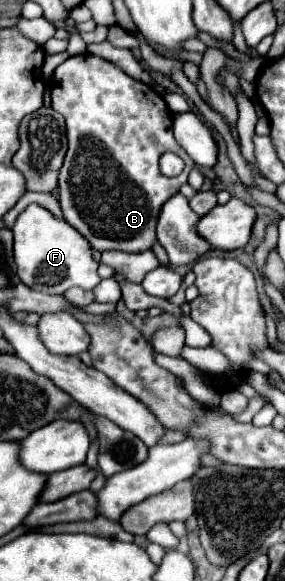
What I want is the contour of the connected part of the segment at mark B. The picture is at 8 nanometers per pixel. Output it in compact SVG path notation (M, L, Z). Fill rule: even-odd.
M94 54L70 56L66 62L62 62L56 68L52 80L54 80L52 108L64 114L66 134L68 134L68 154L64 158L64 166L60 168L60 182L58 182L64 218L72 222L72 226L88 242L92 242L92 248L98 252L150 250L158 242L156 222L164 202L176 196L180 186L188 182L190 170L196 166L172 134L170 108L154 88L130 78L112 62ZM160 150L174 152L186 162L186 168L180 176L168 178L160 172L158 166Z

